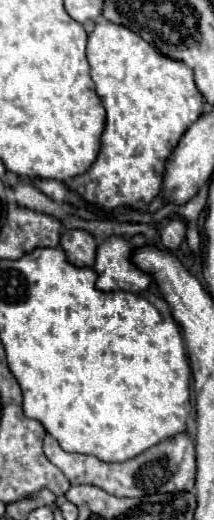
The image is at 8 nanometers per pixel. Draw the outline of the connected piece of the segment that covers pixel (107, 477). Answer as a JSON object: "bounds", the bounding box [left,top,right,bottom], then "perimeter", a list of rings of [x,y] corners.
{"bounds":[44,432,196,496],"perimeter":[[[180,432],[172,438],[158,442],[136,458],[124,462],[104,462],[90,454],[70,454],[64,452],[58,442],[46,434],[44,454],[56,464],[72,484],[92,484],[114,496],[146,496],[146,494],[166,494],[166,492],[190,492],[196,482],[196,442],[188,432]]]}

